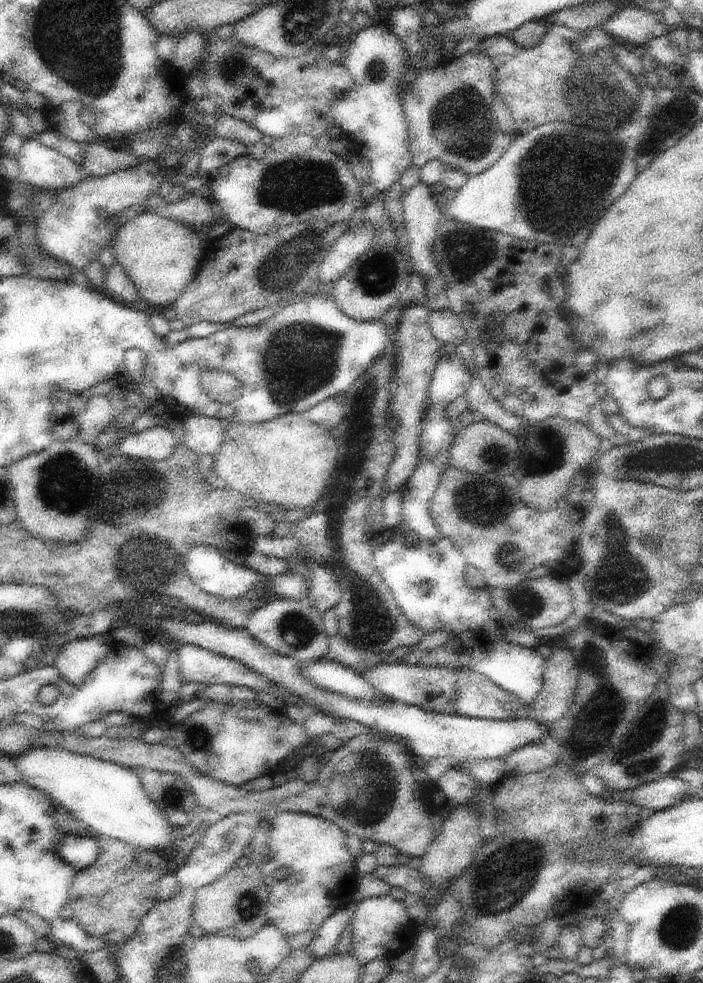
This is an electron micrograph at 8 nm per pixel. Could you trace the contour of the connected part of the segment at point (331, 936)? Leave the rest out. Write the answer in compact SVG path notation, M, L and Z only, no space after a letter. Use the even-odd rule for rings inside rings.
M351 900L348 906L336 909L336 912L322 924L309 945L315 959L322 959L336 953L336 945L341 939L344 928L353 922L356 908L357 904Z

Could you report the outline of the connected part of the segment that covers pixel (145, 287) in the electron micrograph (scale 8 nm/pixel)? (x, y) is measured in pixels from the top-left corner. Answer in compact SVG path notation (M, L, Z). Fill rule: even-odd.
M146 210L135 220L121 226L118 235L113 238L116 261L136 286L144 303L162 308L174 305L196 279L198 262L201 263L204 257L204 246L206 244L198 238L196 230L159 216L152 210Z

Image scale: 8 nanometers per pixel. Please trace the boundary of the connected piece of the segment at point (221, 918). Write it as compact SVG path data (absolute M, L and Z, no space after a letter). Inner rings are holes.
M234 866L215 882L200 888L193 906L193 918L206 935L228 935L231 937L252 937L268 922L269 891L262 880L260 868Z

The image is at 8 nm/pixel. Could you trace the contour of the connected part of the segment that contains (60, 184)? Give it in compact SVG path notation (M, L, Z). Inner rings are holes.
M33 138L24 142L16 160L21 178L52 195L78 187L86 177L80 165Z

